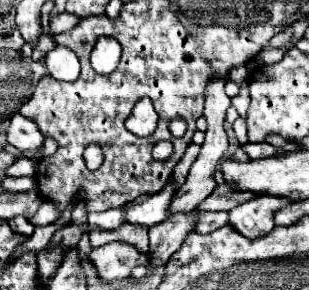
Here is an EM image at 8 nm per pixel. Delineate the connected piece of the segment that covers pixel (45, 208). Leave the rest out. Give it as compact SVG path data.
M44 201L40 205L40 211L36 211L36 215L32 215L32 219L28 219L34 227L42 227L42 225L50 225L56 221L56 203L52 201Z

